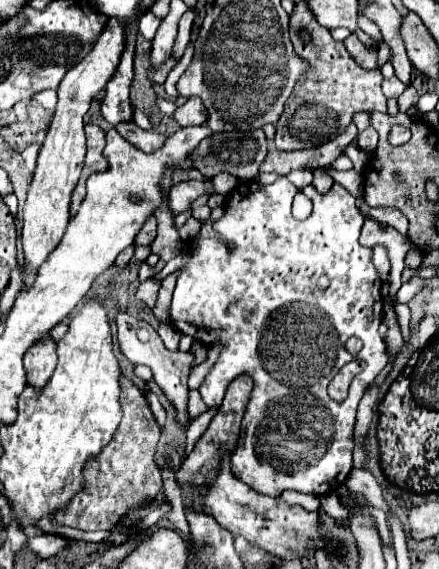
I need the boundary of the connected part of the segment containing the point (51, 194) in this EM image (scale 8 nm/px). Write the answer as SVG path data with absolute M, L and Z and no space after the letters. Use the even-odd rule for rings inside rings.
M109 18L103 34L95 42L93 50L77 64L73 66L65 78L61 80L57 94L57 108L53 114L53 120L49 124L45 142L39 150L37 168L31 180L31 188L27 192L27 200L23 206L23 252L25 252L25 286L29 288L37 266L53 252L57 242L61 240L65 226L69 222L69 202L73 188L79 180L79 174L83 170L85 160L85 130L83 130L83 116L89 110L91 100L105 88L105 82L113 78L117 72L119 60L121 60L121 46L125 46L125 34L123 34L123 22L121 18Z

